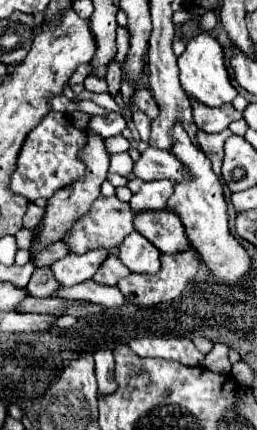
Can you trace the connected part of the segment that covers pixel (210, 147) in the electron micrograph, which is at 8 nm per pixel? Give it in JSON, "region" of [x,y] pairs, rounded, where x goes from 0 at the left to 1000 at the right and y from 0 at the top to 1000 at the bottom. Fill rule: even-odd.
{"region":[[[864,302],[848,312],[809,312],[809,307],[770,307],[770,335],[794,349],[794,358],[825,377],[825,395],[856,409],[864,395],[864,367],[872,367],[872,330],[879,321],[903,316],[895,302]]]}

